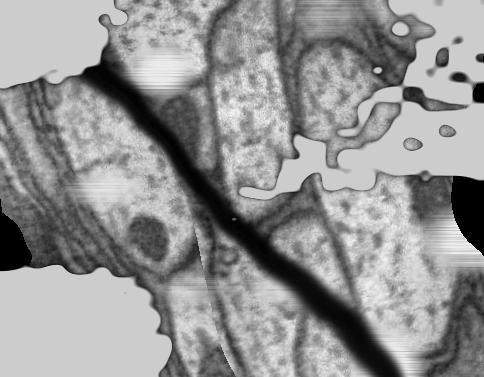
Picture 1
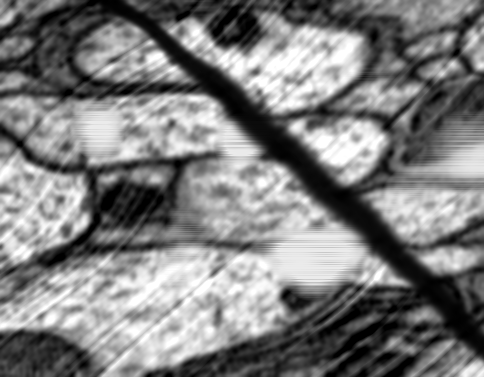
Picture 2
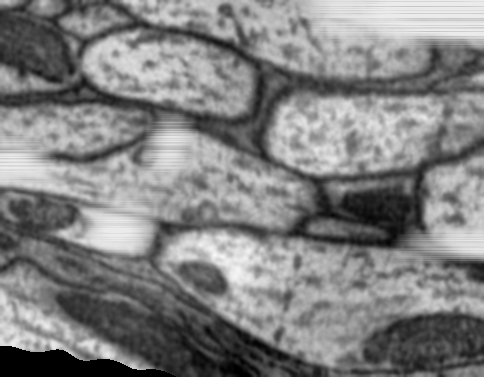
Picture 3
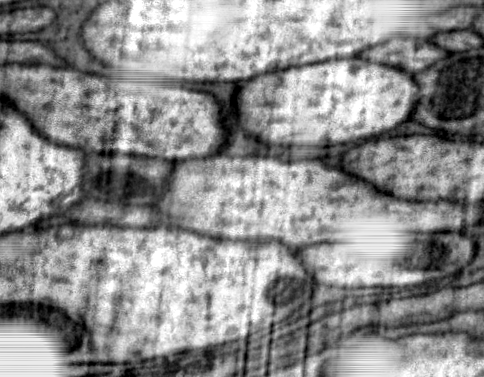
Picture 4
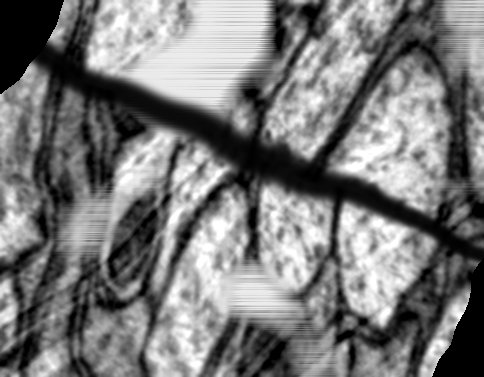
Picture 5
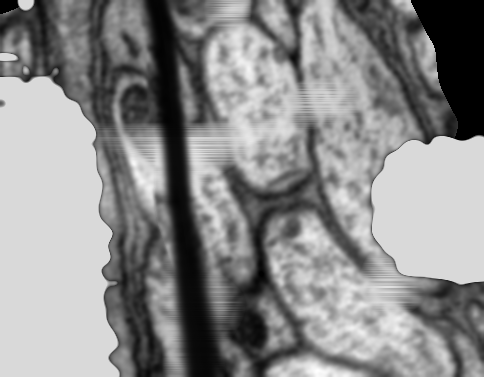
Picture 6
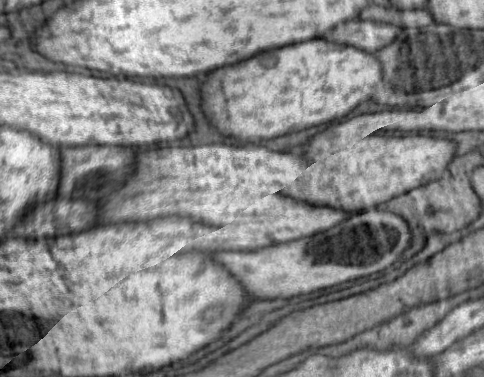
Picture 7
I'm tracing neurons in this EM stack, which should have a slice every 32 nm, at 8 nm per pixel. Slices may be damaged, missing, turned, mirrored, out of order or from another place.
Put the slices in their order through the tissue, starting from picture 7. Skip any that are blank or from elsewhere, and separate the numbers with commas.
7, 6, 5, 4, 2, 1, 3

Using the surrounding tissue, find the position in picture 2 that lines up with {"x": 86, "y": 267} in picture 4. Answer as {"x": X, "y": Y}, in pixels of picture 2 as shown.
{"x": 86, "y": 292}

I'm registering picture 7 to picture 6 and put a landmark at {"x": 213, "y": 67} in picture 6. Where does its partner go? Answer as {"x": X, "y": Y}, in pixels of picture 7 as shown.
{"x": 353, "y": 100}

